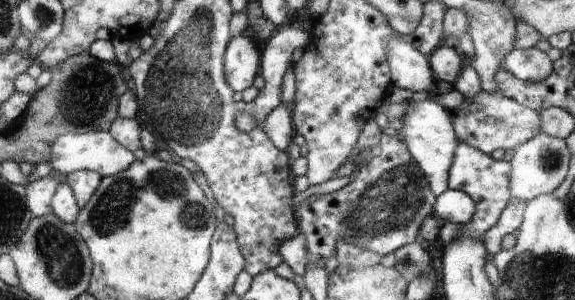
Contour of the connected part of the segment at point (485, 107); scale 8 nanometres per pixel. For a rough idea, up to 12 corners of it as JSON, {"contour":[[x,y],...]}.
{"contour":[[478,91],[448,109],[460,143],[512,151],[540,131],[539,112]]}

